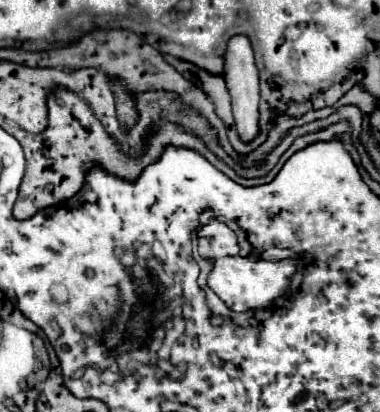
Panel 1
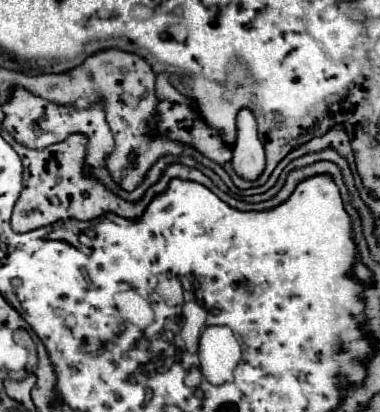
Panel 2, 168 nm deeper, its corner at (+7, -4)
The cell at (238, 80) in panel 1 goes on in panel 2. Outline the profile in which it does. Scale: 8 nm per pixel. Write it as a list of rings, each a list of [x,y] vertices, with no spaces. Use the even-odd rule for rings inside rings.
[[[249,110],[237,114],[237,144],[233,148],[233,170],[243,180],[257,180],[265,170],[265,150],[257,136],[257,124]]]

